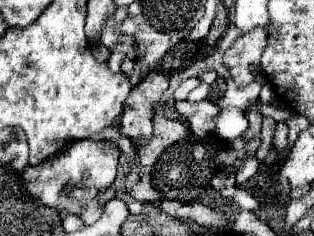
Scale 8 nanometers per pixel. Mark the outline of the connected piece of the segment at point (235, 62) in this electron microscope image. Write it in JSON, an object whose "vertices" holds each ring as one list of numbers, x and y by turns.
{"vertices":[[257,27,241,35,231,49,225,51,223,63,237,87,245,87,261,73,261,55,267,45,267,31]]}

